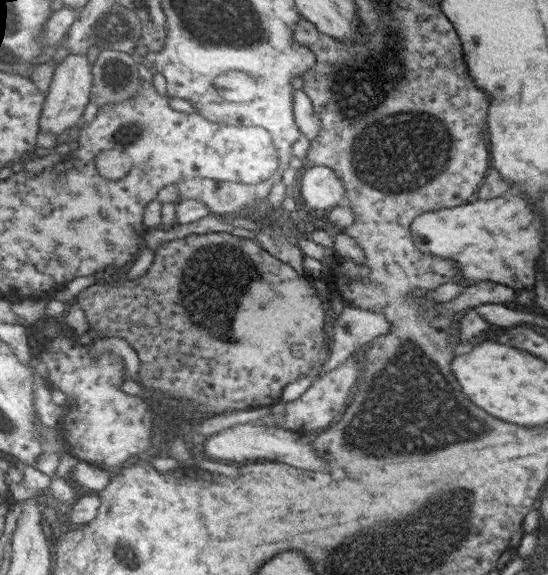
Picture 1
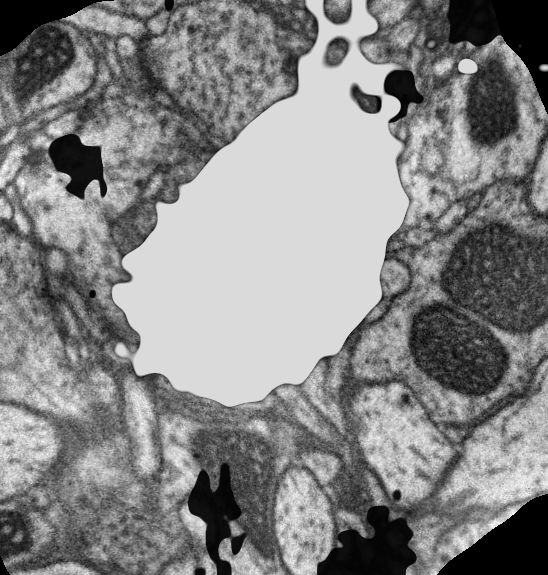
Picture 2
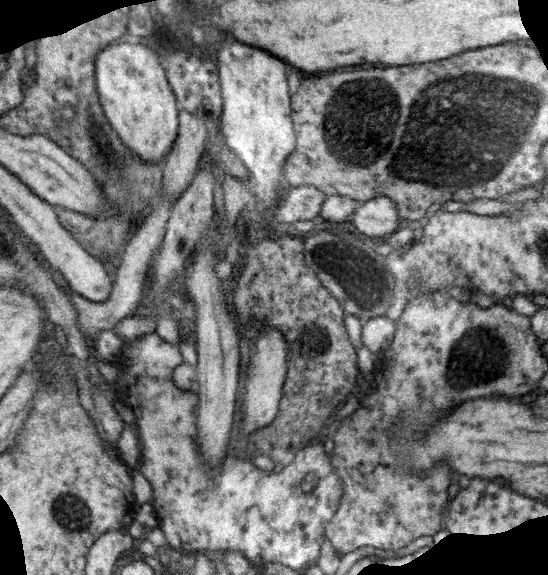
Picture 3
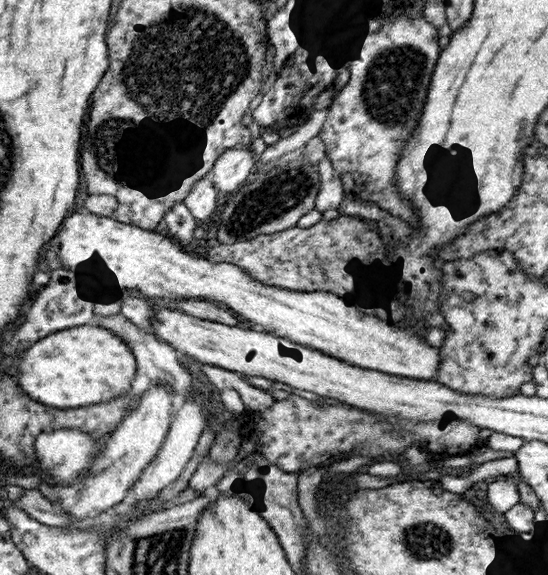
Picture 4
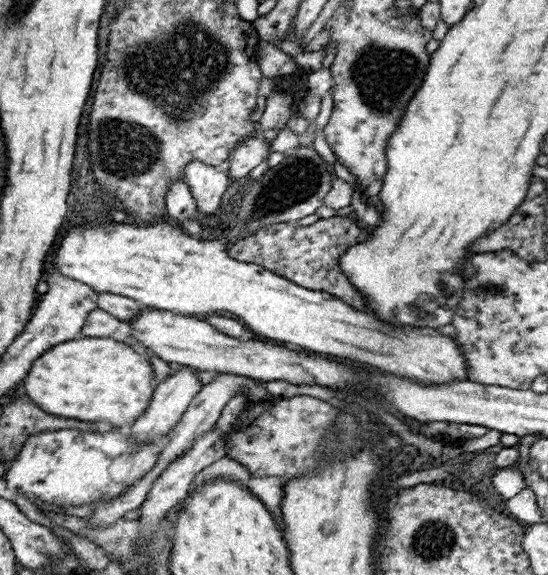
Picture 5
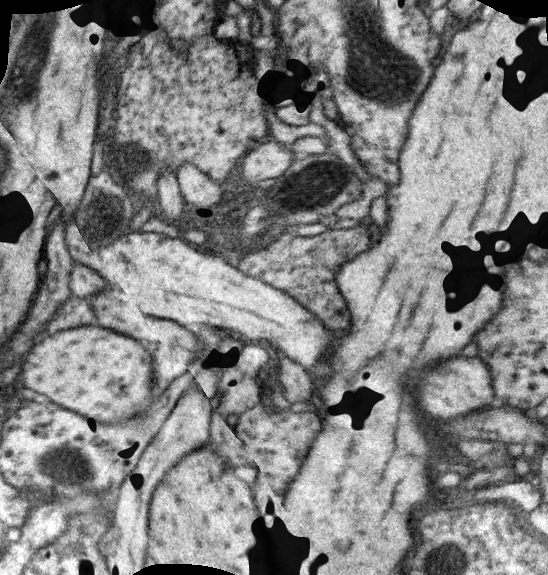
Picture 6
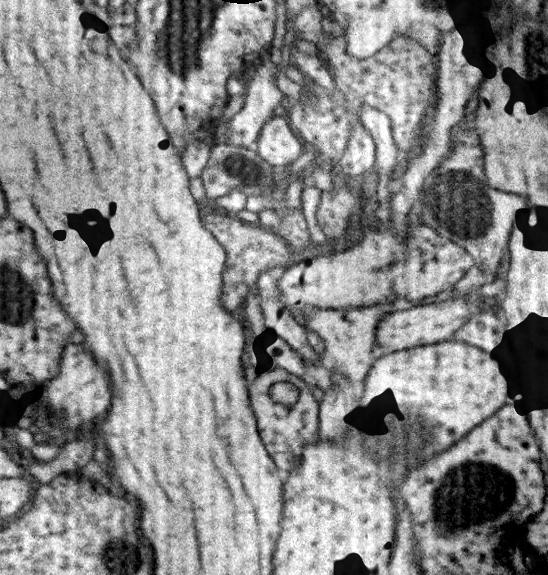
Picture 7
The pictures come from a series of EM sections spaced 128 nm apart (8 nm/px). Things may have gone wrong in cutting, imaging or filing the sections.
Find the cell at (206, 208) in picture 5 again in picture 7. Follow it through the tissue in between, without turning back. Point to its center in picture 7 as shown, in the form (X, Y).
(360, 155)

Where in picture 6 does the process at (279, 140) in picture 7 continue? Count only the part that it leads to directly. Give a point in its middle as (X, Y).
(268, 161)

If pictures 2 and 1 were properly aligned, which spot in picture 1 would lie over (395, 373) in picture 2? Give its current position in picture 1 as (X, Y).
(405, 221)

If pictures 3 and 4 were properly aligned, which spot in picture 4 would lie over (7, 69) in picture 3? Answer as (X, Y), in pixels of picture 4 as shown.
(1, 494)

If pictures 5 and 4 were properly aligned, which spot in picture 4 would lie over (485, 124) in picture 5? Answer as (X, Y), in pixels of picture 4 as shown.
(490, 111)

